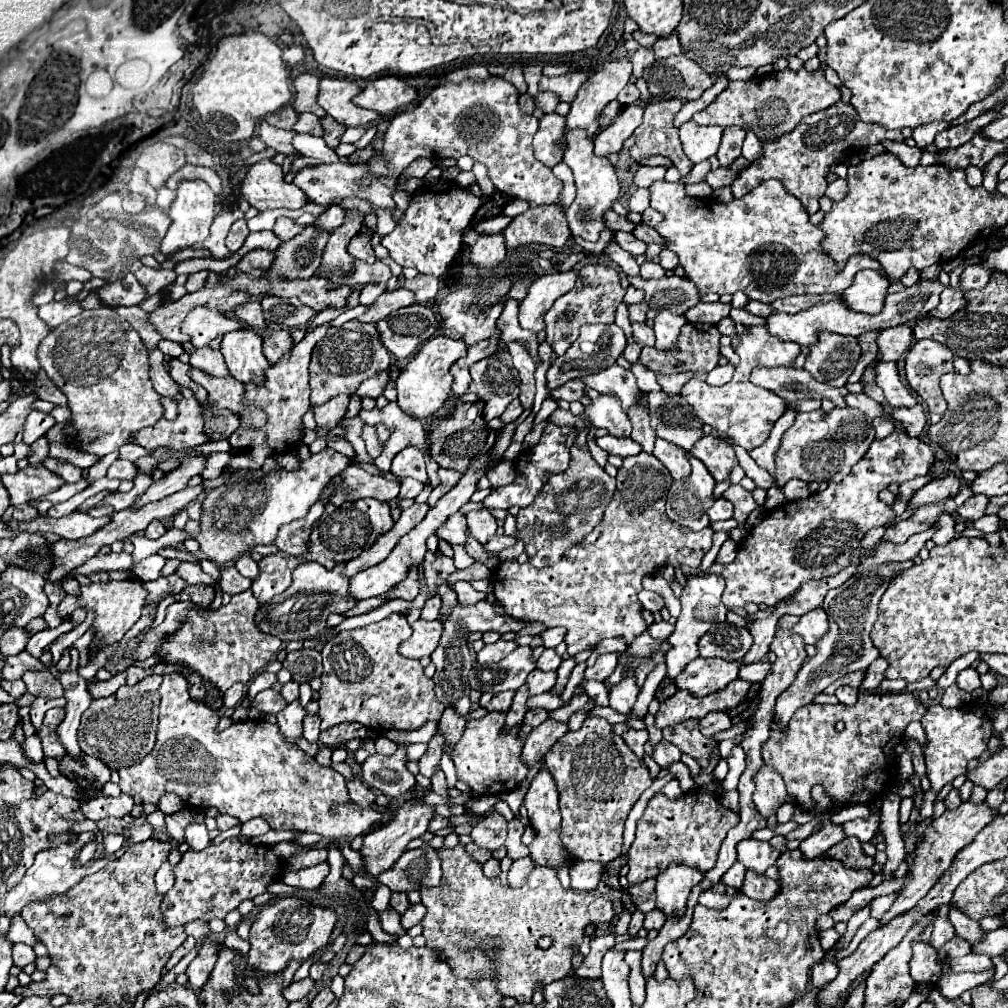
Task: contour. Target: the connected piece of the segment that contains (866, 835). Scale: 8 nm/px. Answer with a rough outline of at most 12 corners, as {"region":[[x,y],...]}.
{"region":[[880,800],[868,804],[870,818],[846,822],[844,834],[870,842],[878,832]]}

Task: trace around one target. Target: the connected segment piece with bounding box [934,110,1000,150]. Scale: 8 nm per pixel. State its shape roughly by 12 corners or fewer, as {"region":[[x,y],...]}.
{"region":[[996,110],[950,126],[934,142],[942,148],[958,148],[970,142],[980,128],[996,120]]}

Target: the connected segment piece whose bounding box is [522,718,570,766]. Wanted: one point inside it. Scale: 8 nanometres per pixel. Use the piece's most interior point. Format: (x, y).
(540, 740)

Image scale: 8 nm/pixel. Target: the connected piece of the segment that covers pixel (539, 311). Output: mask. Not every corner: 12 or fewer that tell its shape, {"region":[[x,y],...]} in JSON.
{"region":[[578,272],[540,276],[520,302],[524,330],[544,330],[544,314],[572,290]]}

